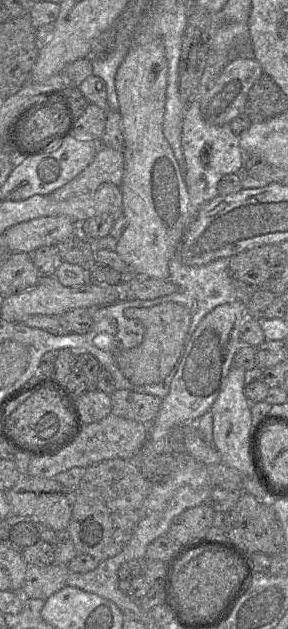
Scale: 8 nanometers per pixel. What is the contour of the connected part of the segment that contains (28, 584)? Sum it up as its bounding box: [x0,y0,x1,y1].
[21,564,69,600]

